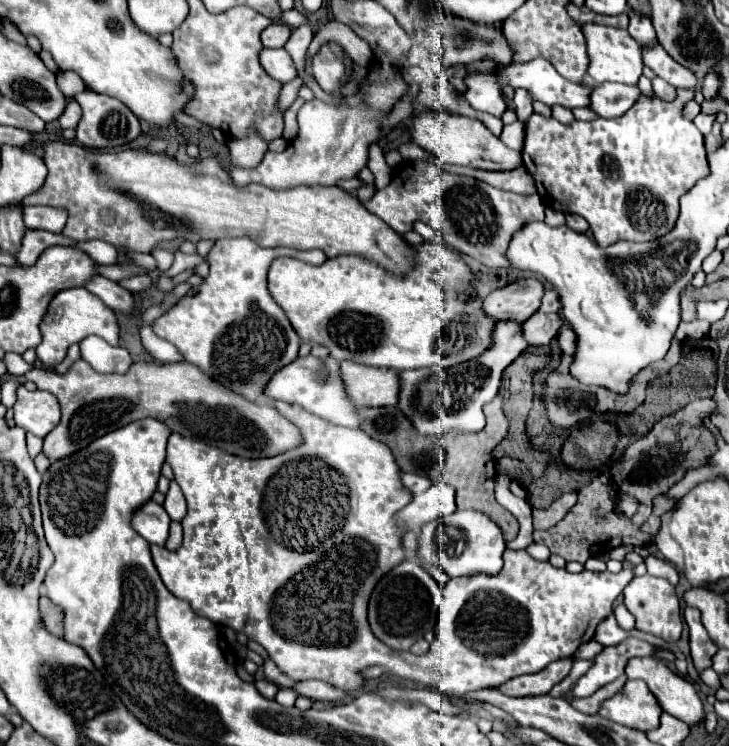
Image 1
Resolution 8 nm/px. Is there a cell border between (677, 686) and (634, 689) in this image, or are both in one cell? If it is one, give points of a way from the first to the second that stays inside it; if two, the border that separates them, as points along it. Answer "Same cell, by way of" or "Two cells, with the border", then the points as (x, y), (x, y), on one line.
Two cells, with the border (629, 679), (640, 679), (646, 682), (652, 694), (658, 699), (663, 712)

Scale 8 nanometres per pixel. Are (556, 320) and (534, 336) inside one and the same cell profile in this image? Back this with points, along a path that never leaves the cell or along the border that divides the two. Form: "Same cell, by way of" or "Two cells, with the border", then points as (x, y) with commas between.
Same cell, by way of (548, 334)

